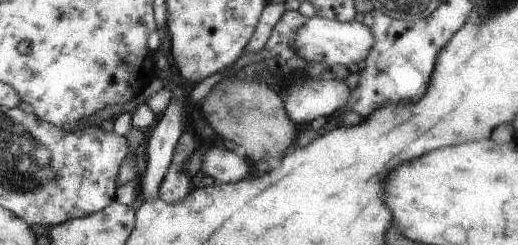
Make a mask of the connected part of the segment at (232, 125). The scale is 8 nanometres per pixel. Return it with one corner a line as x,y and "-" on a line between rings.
229,75
216,84
201,102
203,115
215,133
244,147
246,157
251,161
281,159
285,149
297,137
295,122
285,113
280,89
271,88
264,80
241,80

